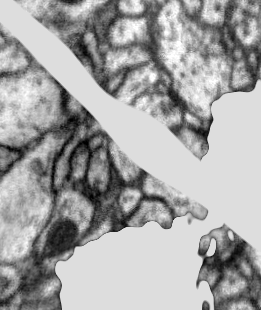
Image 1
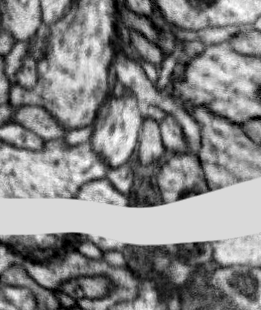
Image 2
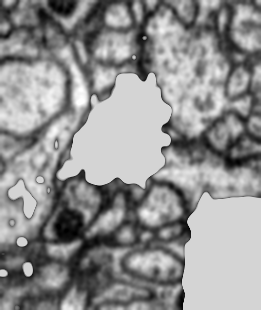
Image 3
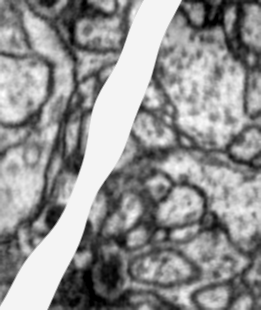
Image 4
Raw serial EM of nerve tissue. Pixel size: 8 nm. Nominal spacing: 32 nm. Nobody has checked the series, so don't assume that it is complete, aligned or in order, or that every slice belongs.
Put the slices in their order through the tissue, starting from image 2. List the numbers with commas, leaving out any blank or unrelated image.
2, 1, 3, 4

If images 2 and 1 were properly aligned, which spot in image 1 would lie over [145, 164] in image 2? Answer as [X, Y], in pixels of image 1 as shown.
[104, 193]

